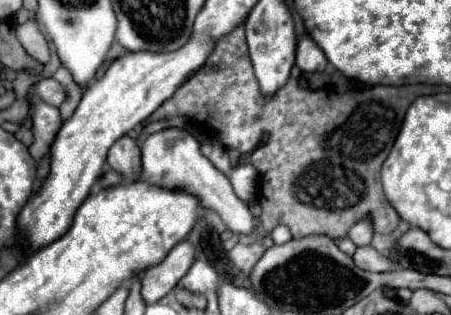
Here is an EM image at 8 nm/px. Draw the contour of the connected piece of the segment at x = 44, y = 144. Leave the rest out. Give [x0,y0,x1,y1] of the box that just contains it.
[29,99,61,161]

